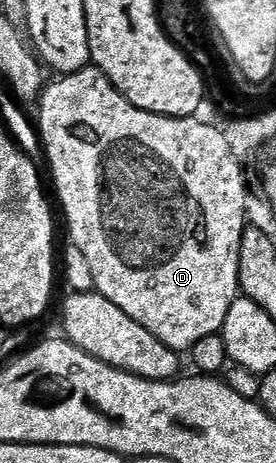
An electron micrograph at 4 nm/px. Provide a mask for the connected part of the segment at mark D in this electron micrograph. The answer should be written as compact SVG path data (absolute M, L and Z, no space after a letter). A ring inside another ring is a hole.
M92 65L84 67L82 71L76 71L70 75L58 78L58 83L50 82L45 90L41 92L39 100L39 108L41 107L41 127L39 123L39 143L45 147L45 155L49 158L49 167L53 170L53 183L57 186L57 199L61 202L61 207L65 210L65 223L69 226L68 242L79 249L79 253L83 253L83 257L87 257L87 265L91 269L91 277L93 278L93 286L95 290L103 297L107 297L107 301L111 301L111 305L119 305L119 309L123 309L123 313L127 313L127 317L131 317L131 321L139 321L139 325L143 325L143 329L147 329L147 333L155 333L155 337L159 337L159 341L163 341L163 345L167 345L173 351L178 353L192 352L195 341L203 341L203 337L211 337L220 332L221 326L227 321L227 313L231 313L231 305L239 297L241 282L239 281L239 249L243 241L243 233L245 232L249 219L249 183L245 180L245 171L242 160L235 157L231 151L230 145L224 136L220 126L212 127L209 123L204 123L201 117L190 117L188 119L176 119L175 117L167 117L166 115L156 115L155 113L147 113L143 109L139 109L135 105L131 105L131 101L127 101L127 97L123 97L123 93L119 93L115 89L115 85L111 85L111 81L103 74L98 67Z

